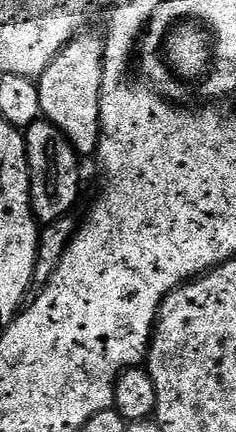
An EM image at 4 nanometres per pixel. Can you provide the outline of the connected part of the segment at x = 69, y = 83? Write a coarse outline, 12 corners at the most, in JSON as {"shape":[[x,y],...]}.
{"shape":[[80,33],[37,80],[41,116],[94,156],[103,39]]}

